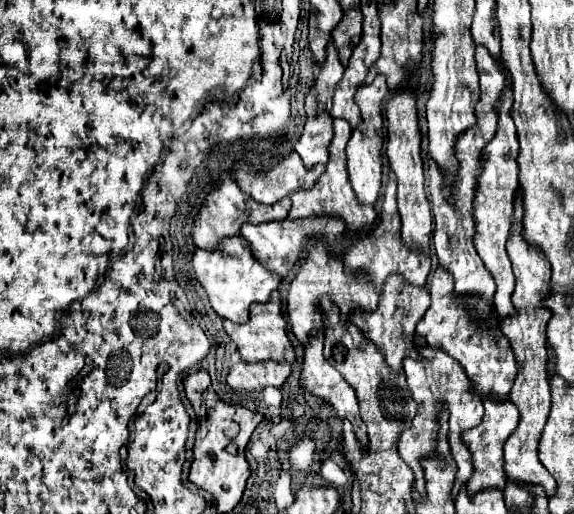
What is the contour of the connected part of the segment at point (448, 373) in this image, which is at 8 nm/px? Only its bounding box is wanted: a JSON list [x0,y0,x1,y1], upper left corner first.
[398,346,484,498]

